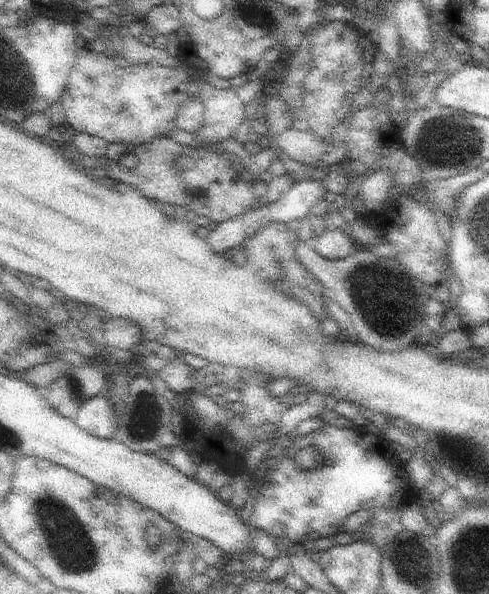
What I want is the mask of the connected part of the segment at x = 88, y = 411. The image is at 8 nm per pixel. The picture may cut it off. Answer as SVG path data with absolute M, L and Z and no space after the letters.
M101 394L83 402L76 422L83 431L99 438L115 440L119 431L112 401Z

